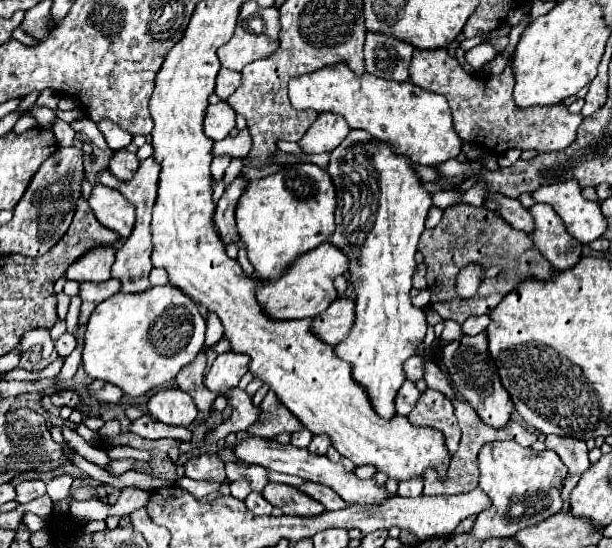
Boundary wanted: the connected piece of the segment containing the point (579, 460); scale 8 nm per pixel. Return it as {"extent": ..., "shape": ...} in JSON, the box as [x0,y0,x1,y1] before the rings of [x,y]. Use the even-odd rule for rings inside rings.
{"extent":[545,436,589,512],"shape":[[[547,436],[545,440],[547,448],[557,452],[563,464],[569,468],[565,486],[563,486],[563,498],[565,498],[565,508],[563,512],[569,512],[569,492],[577,486],[581,474],[589,468],[589,458],[587,458],[587,444],[579,438],[561,438],[561,436]]]}

